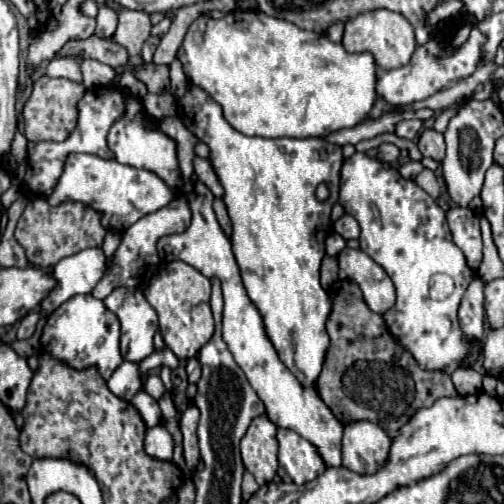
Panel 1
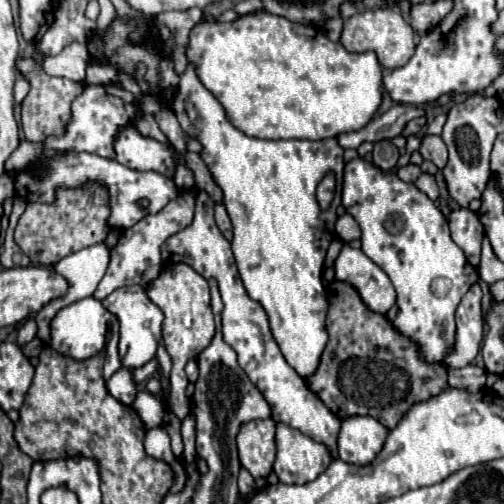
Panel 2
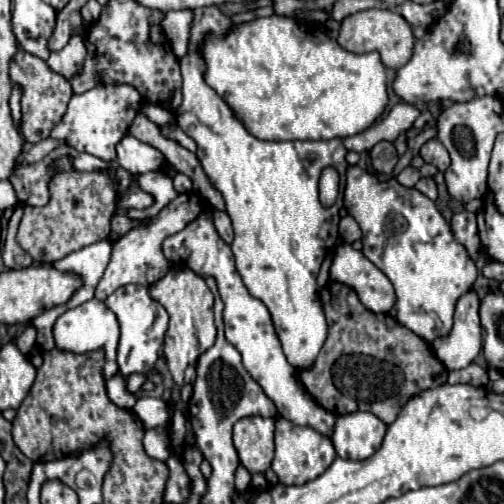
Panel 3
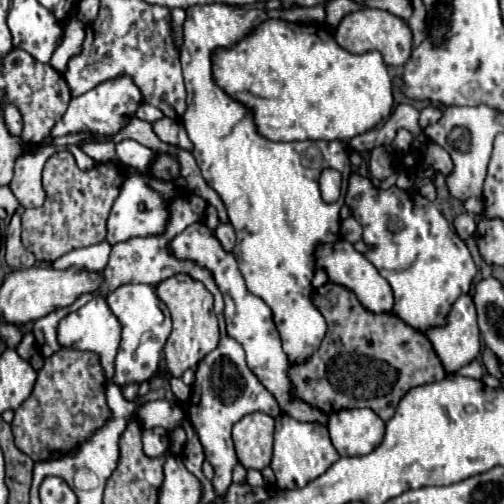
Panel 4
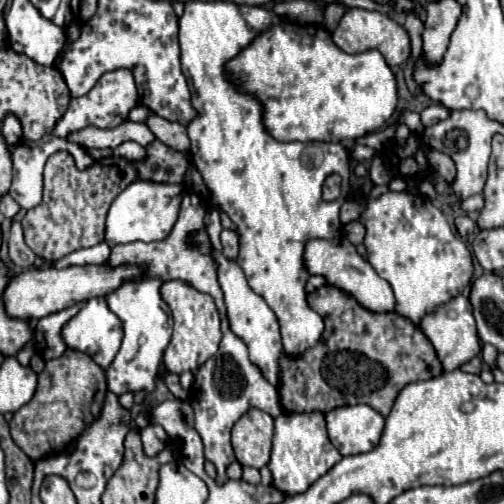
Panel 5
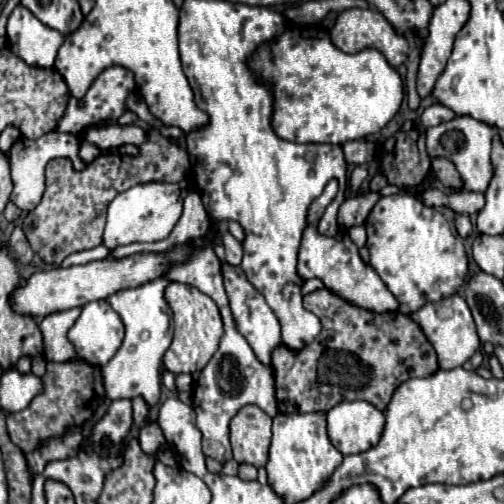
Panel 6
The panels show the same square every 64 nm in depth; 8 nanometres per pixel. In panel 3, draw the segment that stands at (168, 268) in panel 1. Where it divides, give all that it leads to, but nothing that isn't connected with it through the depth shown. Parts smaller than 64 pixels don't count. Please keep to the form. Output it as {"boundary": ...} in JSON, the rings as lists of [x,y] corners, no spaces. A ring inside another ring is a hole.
{"boundary":[[[172,266],[164,278],[160,278],[156,284],[150,286],[150,296],[162,304],[170,316],[168,320],[168,330],[164,336],[164,356],[168,360],[168,370],[172,376],[174,387],[172,391],[172,404],[174,416],[172,416],[172,446],[184,444],[186,438],[187,414],[186,404],[180,397],[180,388],[184,386],[184,370],[186,366],[194,364],[202,352],[206,352],[214,340],[216,340],[216,326],[214,326],[214,316],[212,316],[212,302],[214,296],[208,290],[204,278],[194,274],[190,268],[184,266]]]}

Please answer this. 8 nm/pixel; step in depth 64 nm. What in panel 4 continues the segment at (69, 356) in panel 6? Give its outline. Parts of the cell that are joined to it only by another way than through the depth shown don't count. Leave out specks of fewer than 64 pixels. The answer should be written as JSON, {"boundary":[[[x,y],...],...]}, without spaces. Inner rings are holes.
{"boundary":[[[80,296],[74,304],[70,304],[70,306],[66,306],[66,308],[58,308],[56,312],[50,312],[48,316],[38,318],[38,320],[34,322],[32,332],[34,332],[34,336],[36,336],[36,346],[40,348],[40,352],[42,352],[44,358],[52,356],[52,354],[60,348],[60,344],[58,344],[58,340],[56,340],[56,326],[58,326],[58,322],[60,322],[66,314],[70,314],[70,312],[78,310],[80,306],[84,306],[90,298],[92,298],[92,296]]]}

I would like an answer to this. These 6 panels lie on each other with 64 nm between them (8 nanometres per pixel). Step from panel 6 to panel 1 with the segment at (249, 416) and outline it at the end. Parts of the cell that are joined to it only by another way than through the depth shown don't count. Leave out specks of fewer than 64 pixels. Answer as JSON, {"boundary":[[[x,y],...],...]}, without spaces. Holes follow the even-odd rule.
{"boundary":[[[266,416],[254,418],[246,436],[242,438],[240,452],[246,470],[256,478],[258,484],[272,482],[278,468],[276,426]]]}

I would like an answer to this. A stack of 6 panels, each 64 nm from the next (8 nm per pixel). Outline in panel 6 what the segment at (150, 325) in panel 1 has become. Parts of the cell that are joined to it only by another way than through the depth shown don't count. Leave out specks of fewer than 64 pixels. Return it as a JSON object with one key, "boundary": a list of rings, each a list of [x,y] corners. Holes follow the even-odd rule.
{"boundary":[[[156,278],[136,288],[124,288],[108,298],[108,304],[118,312],[126,326],[126,336],[116,356],[102,366],[102,378],[106,396],[110,400],[142,396],[148,404],[156,404],[160,398],[160,366],[166,348],[170,346],[170,308],[164,300],[164,288],[170,284],[168,278]]]}

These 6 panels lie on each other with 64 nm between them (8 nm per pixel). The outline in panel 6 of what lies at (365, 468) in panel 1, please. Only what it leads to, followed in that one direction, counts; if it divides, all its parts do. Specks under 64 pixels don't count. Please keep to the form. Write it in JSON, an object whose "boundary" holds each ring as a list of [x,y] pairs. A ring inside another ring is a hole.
{"boundary":[[[364,400],[340,402],[328,412],[328,436],[344,456],[376,446],[382,430],[384,412]]]}

